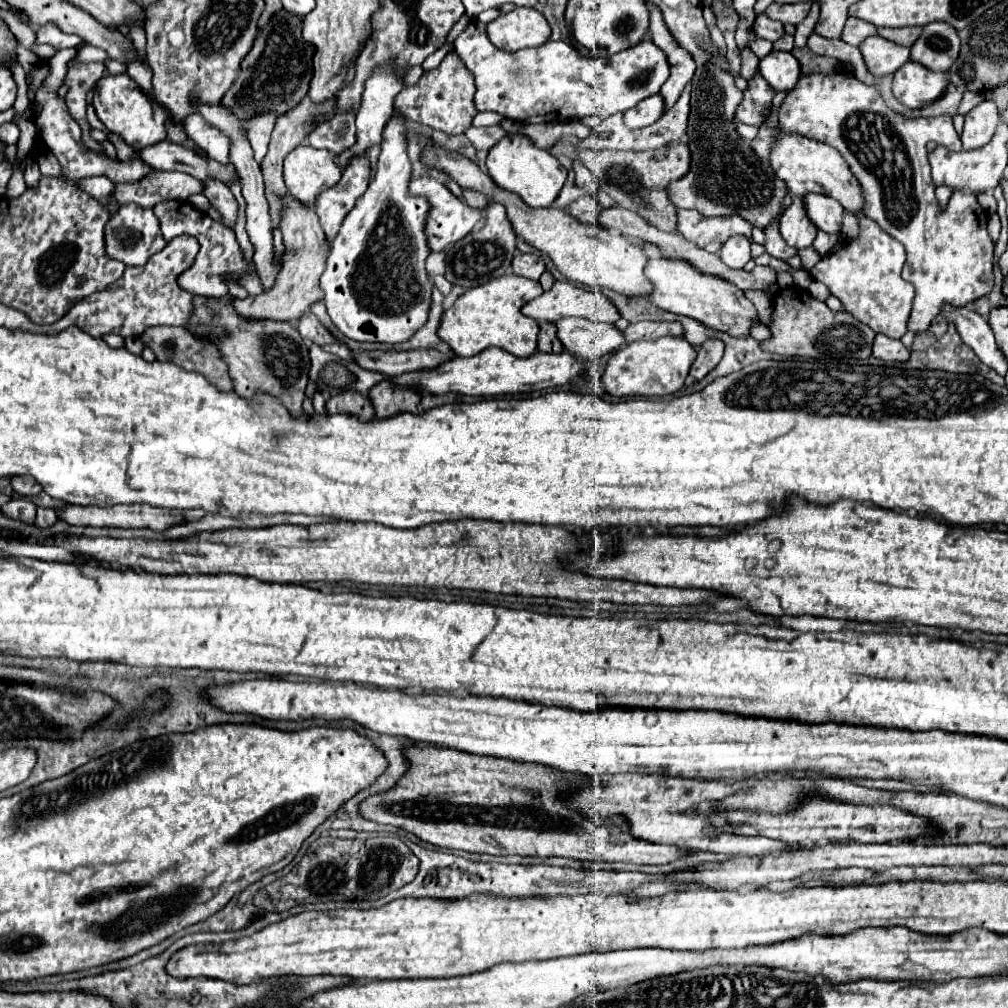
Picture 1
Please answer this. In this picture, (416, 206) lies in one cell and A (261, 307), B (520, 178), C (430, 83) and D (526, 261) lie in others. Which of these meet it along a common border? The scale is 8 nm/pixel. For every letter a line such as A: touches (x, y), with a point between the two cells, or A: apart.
A: touches (322, 273)
B: apart
C: touches (400, 114)
D: apart

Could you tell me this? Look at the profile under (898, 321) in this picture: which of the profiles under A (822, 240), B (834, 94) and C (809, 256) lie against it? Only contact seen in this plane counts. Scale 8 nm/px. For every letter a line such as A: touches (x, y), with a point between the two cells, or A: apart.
A: touches (833, 250)
B: touches (903, 264)
C: touches (816, 263)

